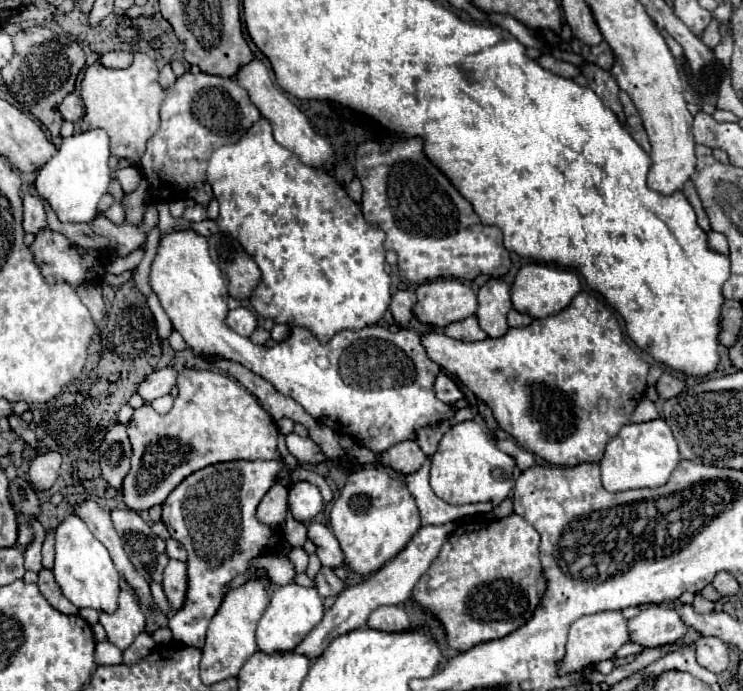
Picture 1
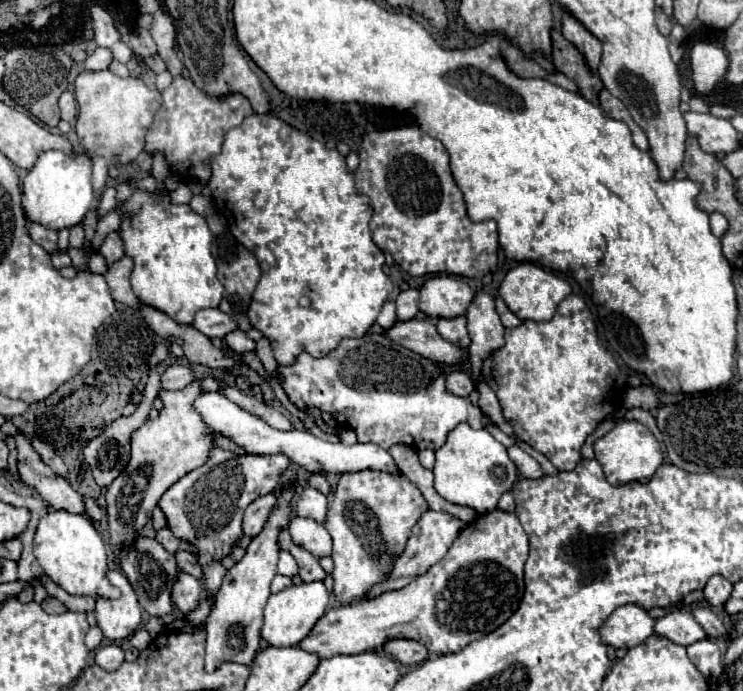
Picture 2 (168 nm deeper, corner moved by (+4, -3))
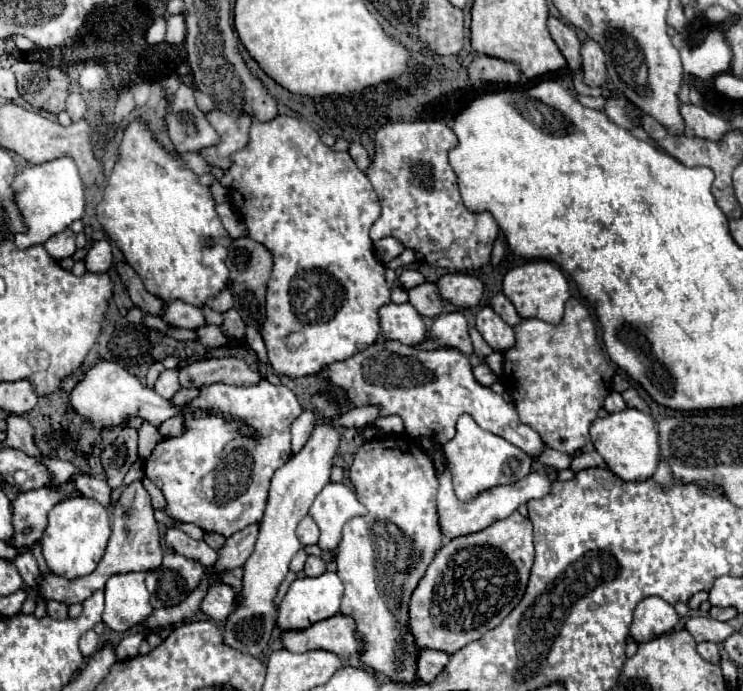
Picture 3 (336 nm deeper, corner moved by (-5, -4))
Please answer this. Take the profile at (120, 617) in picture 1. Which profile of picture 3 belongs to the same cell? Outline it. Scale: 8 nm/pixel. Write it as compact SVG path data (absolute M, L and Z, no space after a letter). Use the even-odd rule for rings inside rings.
M119 573L105 585L103 623L113 631L127 631L145 621L153 611L145 587L147 573Z

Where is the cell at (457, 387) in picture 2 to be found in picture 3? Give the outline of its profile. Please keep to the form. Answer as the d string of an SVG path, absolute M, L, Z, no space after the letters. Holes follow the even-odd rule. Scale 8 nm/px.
M481 363L477 367L473 367L473 375L481 385L493 385L495 381L499 381L499 375L495 375L487 363Z

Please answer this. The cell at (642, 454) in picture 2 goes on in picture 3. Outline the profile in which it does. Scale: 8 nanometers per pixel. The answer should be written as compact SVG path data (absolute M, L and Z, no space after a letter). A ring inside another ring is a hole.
M627 407L605 417L597 417L589 429L595 451L605 459L607 467L623 481L647 481L659 465L659 445L657 445L657 427L651 415Z

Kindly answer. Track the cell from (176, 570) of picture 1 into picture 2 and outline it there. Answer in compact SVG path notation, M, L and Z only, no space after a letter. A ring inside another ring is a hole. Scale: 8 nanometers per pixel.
M178 572L176 580L172 584L172 604L180 612L184 612L184 614L192 612L204 596L208 596L208 594L204 592L204 584L198 578L194 578L186 572Z

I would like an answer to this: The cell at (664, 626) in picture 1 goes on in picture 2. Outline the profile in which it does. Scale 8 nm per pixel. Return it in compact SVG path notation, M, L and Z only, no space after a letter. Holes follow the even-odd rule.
M678 608L674 612L668 612L666 616L656 618L654 634L682 646L688 646L692 642L706 638L706 634L702 632L702 626L684 608L682 610Z

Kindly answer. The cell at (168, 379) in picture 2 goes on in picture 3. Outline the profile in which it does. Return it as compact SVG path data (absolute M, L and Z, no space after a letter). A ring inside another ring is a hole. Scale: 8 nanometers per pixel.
M221 357L221 359L205 359L191 363L189 367L179 371L181 387L203 387L211 383L227 383L227 385L255 385L263 377L257 369L251 369L243 359Z

